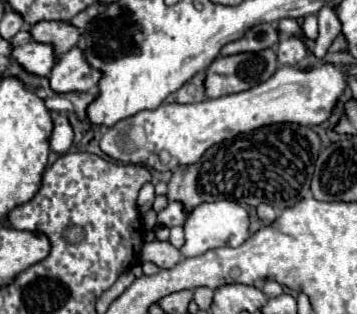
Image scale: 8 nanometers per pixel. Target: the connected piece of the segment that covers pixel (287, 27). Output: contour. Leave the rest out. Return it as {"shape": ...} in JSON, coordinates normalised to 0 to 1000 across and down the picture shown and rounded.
{"shape":[[[793,57],[793,64],[782,64],[776,96],[782,96],[782,108],[838,115],[838,121],[843,121],[843,83],[838,83],[838,70],[821,64],[821,57]]]}

